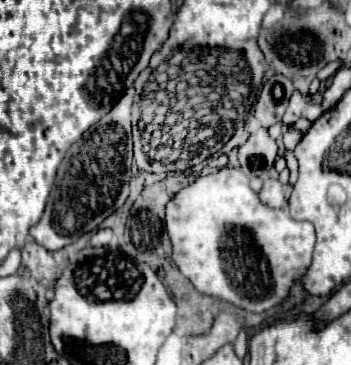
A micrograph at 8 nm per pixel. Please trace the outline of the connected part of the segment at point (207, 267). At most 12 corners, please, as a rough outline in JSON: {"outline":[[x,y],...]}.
{"outline":[[236,168],[166,204],[198,292],[264,312],[310,266],[310,222]]}

